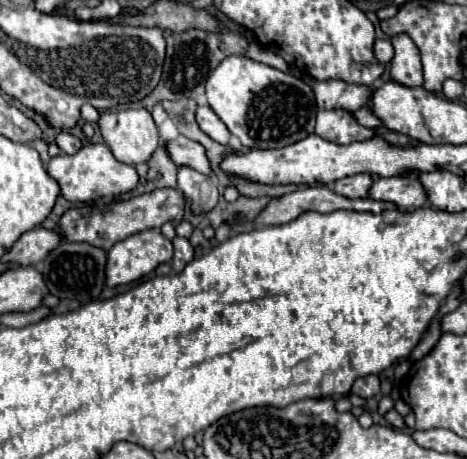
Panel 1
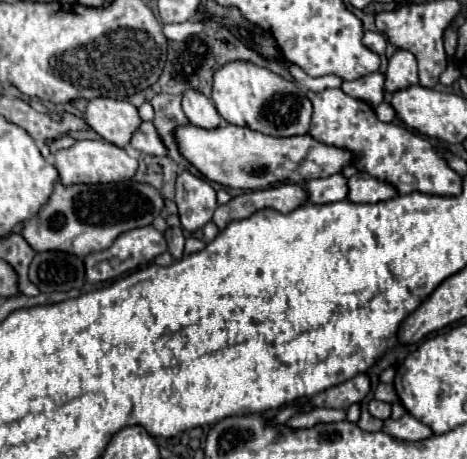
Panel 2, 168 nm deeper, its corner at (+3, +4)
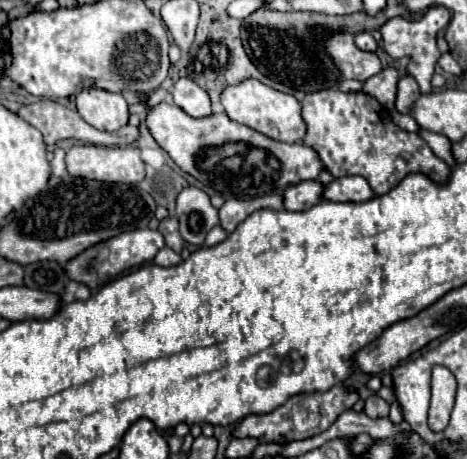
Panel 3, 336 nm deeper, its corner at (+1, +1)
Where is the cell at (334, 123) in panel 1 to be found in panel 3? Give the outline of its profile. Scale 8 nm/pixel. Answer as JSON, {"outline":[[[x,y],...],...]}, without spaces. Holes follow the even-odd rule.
{"outline":[[[310,92],[302,100],[302,118],[308,128],[302,144],[318,154],[324,168],[334,178],[350,174],[366,178],[378,196],[386,194],[410,172],[428,174],[436,182],[444,182],[450,176],[450,166],[436,158],[418,134],[398,128],[392,122],[388,108],[364,92]],[[402,154],[410,154],[410,158],[404,158]]]}

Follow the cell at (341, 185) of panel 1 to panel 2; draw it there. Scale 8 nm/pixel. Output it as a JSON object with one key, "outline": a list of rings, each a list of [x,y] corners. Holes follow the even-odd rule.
{"outline":[[[342,173],[324,177],[324,179],[312,179],[306,183],[308,201],[310,203],[334,203],[344,201],[348,197],[346,189],[346,177]]]}

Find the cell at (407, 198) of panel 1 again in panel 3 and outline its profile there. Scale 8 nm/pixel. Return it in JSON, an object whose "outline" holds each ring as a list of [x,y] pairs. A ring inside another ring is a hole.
{"outline":[[[342,176],[334,178],[330,184],[324,186],[322,200],[332,202],[364,202],[374,196],[372,188],[362,176]]]}

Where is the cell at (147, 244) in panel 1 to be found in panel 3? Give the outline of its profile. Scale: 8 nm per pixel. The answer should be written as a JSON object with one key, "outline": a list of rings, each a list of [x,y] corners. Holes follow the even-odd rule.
{"outline":[[[142,228],[142,230],[122,232],[120,236],[112,236],[112,240],[104,240],[100,244],[94,244],[92,248],[86,248],[84,252],[80,252],[80,256],[74,256],[72,260],[68,260],[64,264],[64,272],[70,280],[82,282],[82,284],[90,286],[92,290],[96,290],[98,284],[104,284],[104,282],[116,278],[118,274],[122,274],[130,268],[136,268],[144,262],[152,262],[152,258],[156,256],[156,252],[160,248],[164,248],[164,238],[158,230]]]}

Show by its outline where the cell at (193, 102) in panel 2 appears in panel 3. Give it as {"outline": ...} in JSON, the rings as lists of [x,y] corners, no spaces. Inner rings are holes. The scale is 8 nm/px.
{"outline":[[[180,78],[174,84],[172,96],[174,96],[174,104],[180,106],[186,114],[190,114],[194,118],[208,116],[212,112],[208,92],[204,88],[200,88],[196,82],[188,80],[188,78]]]}

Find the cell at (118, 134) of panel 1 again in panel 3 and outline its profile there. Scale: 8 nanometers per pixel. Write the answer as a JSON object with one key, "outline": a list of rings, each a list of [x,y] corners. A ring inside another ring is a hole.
{"outline":[[[88,86],[76,94],[76,110],[98,130],[114,132],[128,124],[128,104],[122,94]]]}

